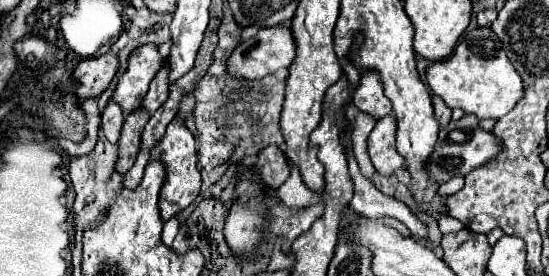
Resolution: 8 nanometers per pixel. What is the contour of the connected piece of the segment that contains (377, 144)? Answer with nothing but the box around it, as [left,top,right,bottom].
[366,115,404,177]

